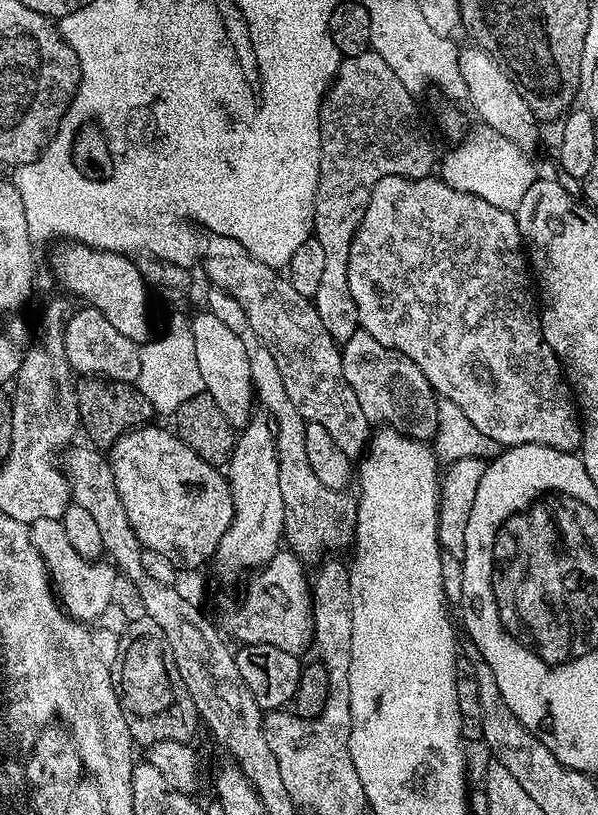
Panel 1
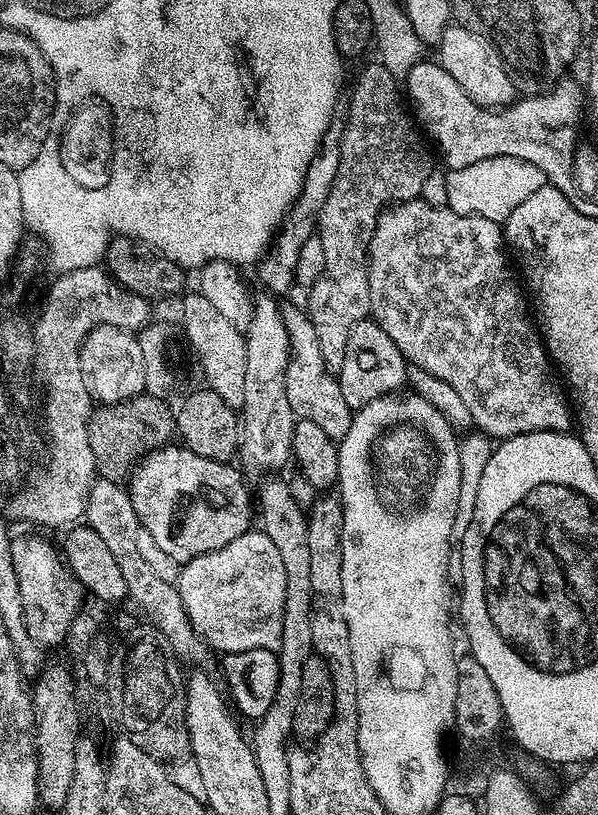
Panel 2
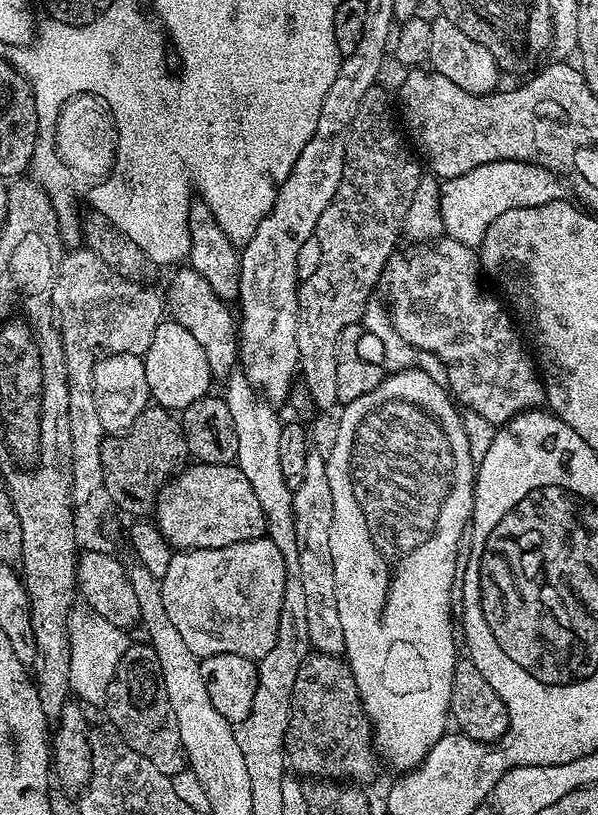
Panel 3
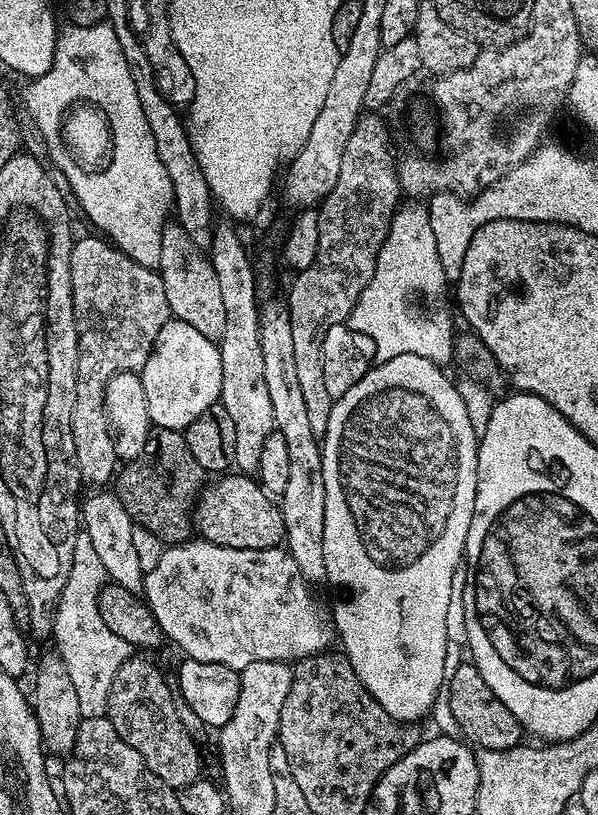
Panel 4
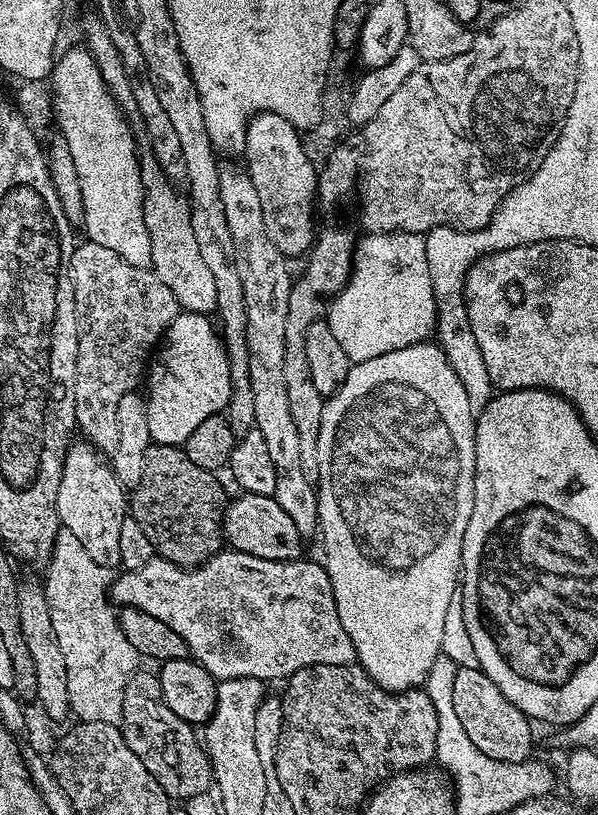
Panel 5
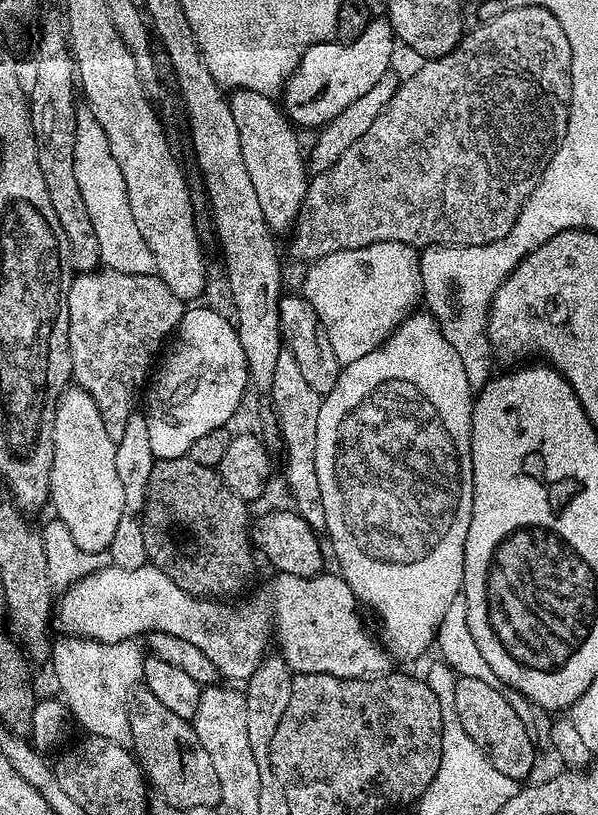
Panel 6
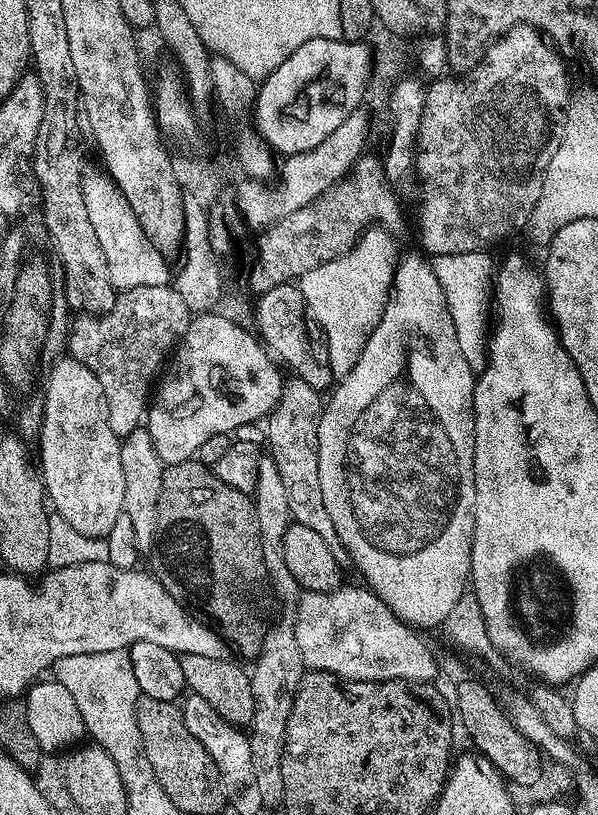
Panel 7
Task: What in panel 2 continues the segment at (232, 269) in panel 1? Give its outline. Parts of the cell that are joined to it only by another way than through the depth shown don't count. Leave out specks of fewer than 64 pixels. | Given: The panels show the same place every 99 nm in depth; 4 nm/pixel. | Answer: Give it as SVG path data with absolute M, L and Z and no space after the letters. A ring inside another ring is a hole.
M285 307L283 313L288 335L288 365L284 381L290 410L299 419L315 422L321 430L330 434L332 440L338 442L344 437L346 430L350 430L354 410L346 402L346 398L342 398L339 379L333 373L324 371L322 352L307 311L303 307Z

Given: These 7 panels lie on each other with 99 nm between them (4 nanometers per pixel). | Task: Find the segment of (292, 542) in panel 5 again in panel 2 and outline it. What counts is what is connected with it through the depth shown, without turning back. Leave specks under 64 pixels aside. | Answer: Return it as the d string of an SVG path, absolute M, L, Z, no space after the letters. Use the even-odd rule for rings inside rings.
M172 442L147 452L132 469L126 487L130 502L134 506L134 514L138 514L140 527L147 530L150 538L154 538L159 548L170 554L170 558L174 558L177 564L183 566L202 554L222 550L222 546L230 546L234 538L253 527L253 495L251 498L248 494L248 486L244 482L245 473L239 467L236 469L231 468L232 466L223 460L202 458L202 454L194 454L179 443Z

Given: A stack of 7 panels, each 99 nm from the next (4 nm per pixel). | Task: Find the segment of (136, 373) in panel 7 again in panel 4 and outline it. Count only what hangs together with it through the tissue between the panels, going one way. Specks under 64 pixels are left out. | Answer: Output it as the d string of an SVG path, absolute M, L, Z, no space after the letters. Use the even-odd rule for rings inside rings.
M84 236L72 245L69 258L70 278L72 284L73 314L76 316L78 366L76 370L76 401L72 411L72 433L76 465L80 467L80 479L85 485L104 486L118 472L118 457L114 450L115 435L112 425L108 423L106 410L106 382L116 372L139 373L152 353L154 338L158 330L166 326L172 316L166 302L166 286L155 267L139 264L121 252L115 244L96 236Z

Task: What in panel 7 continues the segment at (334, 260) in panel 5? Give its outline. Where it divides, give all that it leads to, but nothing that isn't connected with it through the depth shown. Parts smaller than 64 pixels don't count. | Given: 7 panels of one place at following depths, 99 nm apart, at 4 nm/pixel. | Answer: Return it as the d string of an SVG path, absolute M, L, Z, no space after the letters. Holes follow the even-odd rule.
M289 379L284 385L278 406L266 420L267 451L277 463L279 477L286 486L291 519L314 530L322 538L322 542L326 542L330 554L334 554L338 563L344 566L349 563L348 551L338 538L338 530L334 530L334 522L330 522L330 514L326 514L326 502L322 502L322 482L318 482L318 426L321 411L321 393L315 392L306 382Z

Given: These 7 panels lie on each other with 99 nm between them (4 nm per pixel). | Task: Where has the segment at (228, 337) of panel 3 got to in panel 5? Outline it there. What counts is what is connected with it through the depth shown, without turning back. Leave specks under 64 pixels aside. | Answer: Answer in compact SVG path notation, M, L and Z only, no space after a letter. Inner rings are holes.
M151 151L139 153L140 177L144 183L144 221L150 234L152 268L170 286L174 298L185 312L212 314L216 311L218 289L214 286L214 274L206 267L198 242L194 238L194 226L190 226L188 201L175 183L158 166Z

